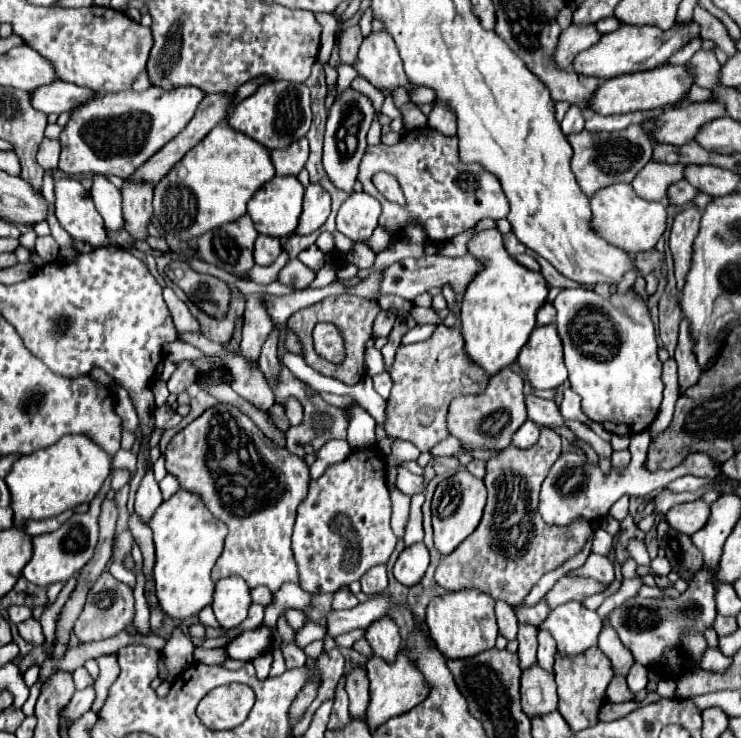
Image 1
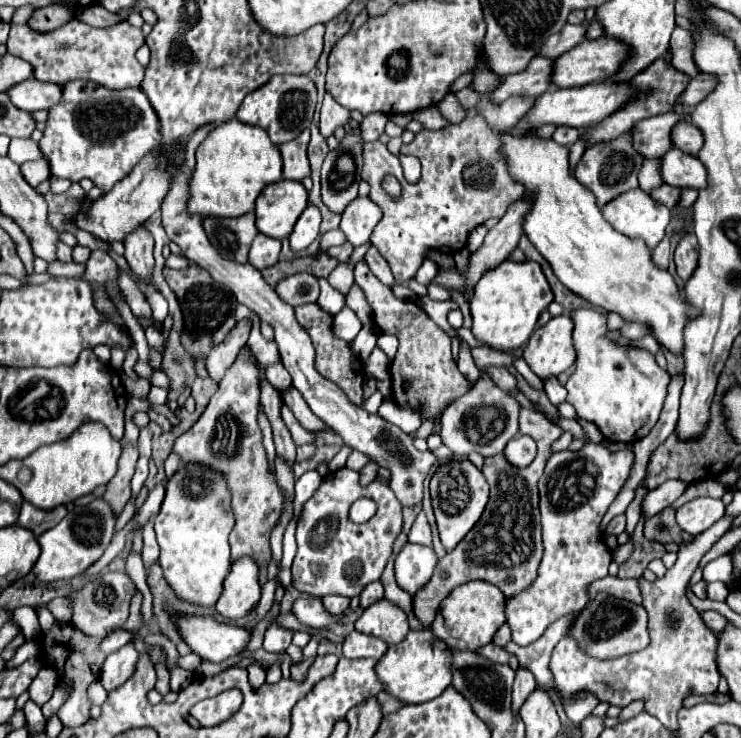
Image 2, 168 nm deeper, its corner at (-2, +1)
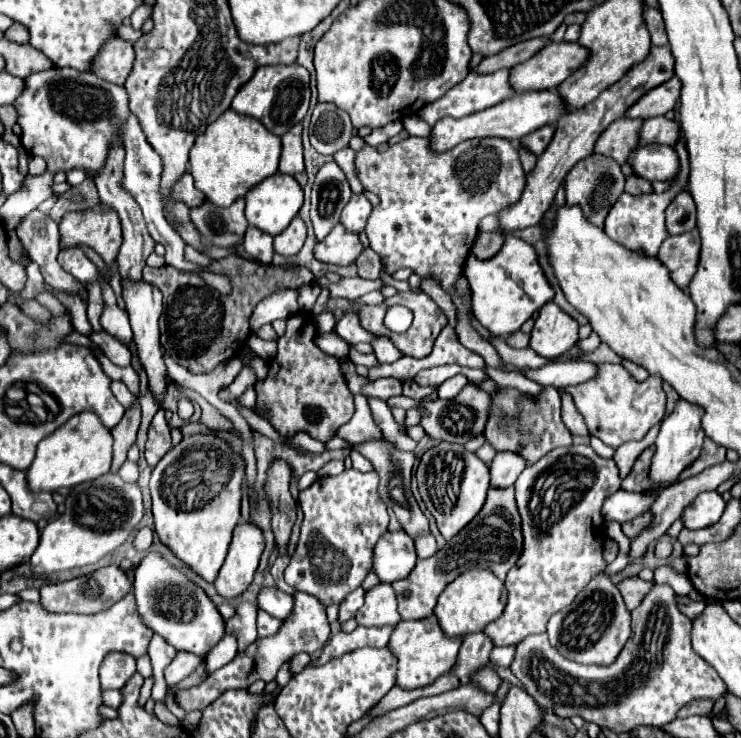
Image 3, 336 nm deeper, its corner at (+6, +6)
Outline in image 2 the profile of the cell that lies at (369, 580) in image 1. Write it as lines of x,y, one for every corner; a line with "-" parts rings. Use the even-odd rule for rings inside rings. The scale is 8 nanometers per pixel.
374,581
372,585
364,587
364,591
360,593
360,607
366,609
366,607
370,607
372,603
380,601
382,597
384,597
384,587
382,587
378,581

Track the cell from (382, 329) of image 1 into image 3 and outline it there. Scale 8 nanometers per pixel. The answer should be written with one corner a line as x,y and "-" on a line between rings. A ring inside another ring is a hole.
326,332
326,334
318,334
316,336
316,346
322,348
324,352
346,360
348,362
348,352
350,352
350,344
344,342
336,332

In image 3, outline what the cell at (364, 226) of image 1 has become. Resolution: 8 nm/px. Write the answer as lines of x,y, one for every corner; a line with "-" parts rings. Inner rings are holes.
352,194
350,202
346,204
342,216
340,216
340,224
348,230
348,232
362,232
366,226
366,220
372,212
372,204
362,196
362,194

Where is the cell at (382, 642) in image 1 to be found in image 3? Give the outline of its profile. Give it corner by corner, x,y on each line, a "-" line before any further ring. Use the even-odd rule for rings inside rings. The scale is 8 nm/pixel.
378,584
366,592
366,602
356,614
360,626
396,626
400,614
396,608
396,594
390,584

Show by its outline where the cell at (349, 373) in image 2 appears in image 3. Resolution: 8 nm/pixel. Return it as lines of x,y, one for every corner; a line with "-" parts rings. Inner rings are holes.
296,312
286,320
286,334
278,338
278,352
270,360
268,378
256,384
256,404
268,410
270,424
280,434
306,432
326,442
354,414
354,396
348,388
340,360
316,348
312,320
306,312
-
278,368
278,370
276,370

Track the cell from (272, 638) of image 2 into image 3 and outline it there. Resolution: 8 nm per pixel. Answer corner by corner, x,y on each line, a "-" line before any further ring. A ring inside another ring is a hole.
258,612
258,638
274,636
280,630
282,620
276,620
274,616
268,616
266,612

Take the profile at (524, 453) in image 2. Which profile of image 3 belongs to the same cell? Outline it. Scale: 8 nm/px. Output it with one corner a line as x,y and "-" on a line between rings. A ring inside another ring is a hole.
498,452
490,464
490,484
500,488
512,486
524,468
524,460
520,460
520,456
514,456
514,452

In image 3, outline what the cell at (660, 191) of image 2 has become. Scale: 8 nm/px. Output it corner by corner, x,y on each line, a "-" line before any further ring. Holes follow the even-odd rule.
630,176
630,178
626,178
626,188
624,190
628,190
630,194
648,194
648,192
652,192
652,182
648,182
648,180
640,180
640,176

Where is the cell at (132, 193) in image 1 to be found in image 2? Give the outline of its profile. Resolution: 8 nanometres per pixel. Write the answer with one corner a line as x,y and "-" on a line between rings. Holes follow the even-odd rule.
140,227
140,229
136,229
136,233
128,235
128,241
124,241
124,247
126,247
124,257
130,265
130,271
138,277
138,281
152,283
152,271
154,271
152,235
144,227

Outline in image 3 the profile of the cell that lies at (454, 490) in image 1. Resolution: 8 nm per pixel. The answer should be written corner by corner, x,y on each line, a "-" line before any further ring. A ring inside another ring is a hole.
440,442
438,446
424,452
416,470
416,478
420,496
430,514
436,518
438,530
446,540
456,536
480,512
490,486
488,466
478,460
476,454
464,450
464,446
450,442

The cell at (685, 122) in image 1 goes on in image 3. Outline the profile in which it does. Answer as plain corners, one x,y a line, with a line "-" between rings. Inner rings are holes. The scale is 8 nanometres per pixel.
618,118
614,124
610,124
602,136
596,142
594,152
612,156
618,164
626,164
628,156
632,150
640,146
640,128
642,128
642,118

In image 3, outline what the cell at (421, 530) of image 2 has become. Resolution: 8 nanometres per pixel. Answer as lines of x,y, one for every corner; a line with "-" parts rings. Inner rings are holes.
428,532
428,536
420,536
420,540
414,540
414,544
416,544
418,558
428,558
436,552
436,540
430,532

